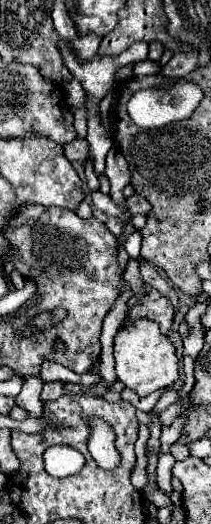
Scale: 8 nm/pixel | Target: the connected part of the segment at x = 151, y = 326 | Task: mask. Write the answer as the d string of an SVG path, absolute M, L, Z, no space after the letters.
M137 318L137 322L131 322L129 326L121 326L115 344L115 370L119 380L135 390L139 396L149 396L151 392L159 388L169 388L179 378L179 358L175 354L175 348L167 334L163 334L157 326L157 322L149 322L147 318Z

